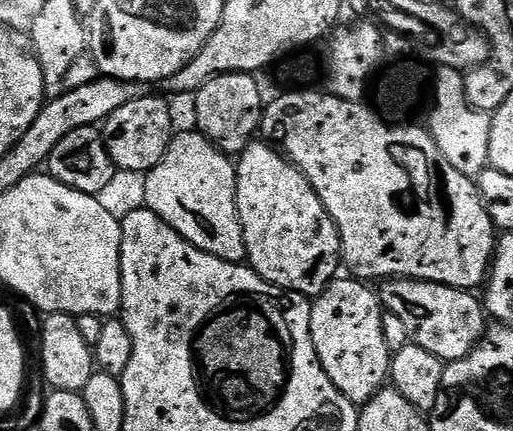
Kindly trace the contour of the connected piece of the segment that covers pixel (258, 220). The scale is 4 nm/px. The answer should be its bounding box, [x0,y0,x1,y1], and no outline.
[236,140,341,296]

